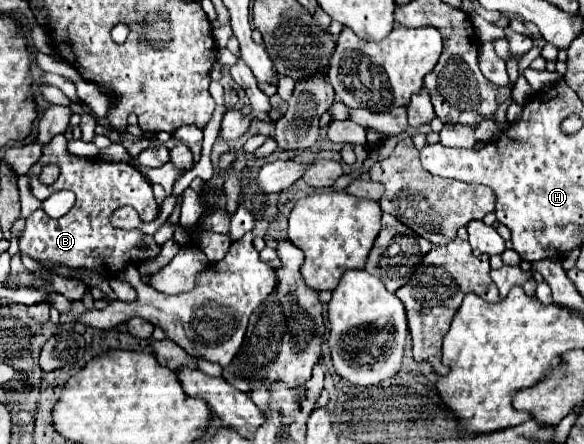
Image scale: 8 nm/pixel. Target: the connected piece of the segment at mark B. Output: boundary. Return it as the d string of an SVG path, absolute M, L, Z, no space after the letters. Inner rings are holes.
M57 135L45 145L41 159L29 169L31 191L39 201L45 201L51 193L69 189L77 195L77 201L71 207L71 211L59 219L51 219L43 209L37 209L35 213L31 213L27 217L25 231L19 239L19 251L23 255L29 255L41 261L43 265L59 263L75 269L97 269L99 275L105 279L113 279L117 271L125 269L131 263L153 259L159 253L159 245L155 243L153 237L143 235L139 229L125 231L125 229L113 227L111 223L113 211L123 205L133 207L139 213L141 221L153 221L157 217L159 209L153 199L151 183L147 181L147 177L129 163L105 163L97 159L75 157L67 153L65 145L67 145L65 135ZM45 165L57 165L61 171L57 181L51 185L43 185L39 181L41 169ZM139 241L143 241L147 247L143 249L137 247Z

